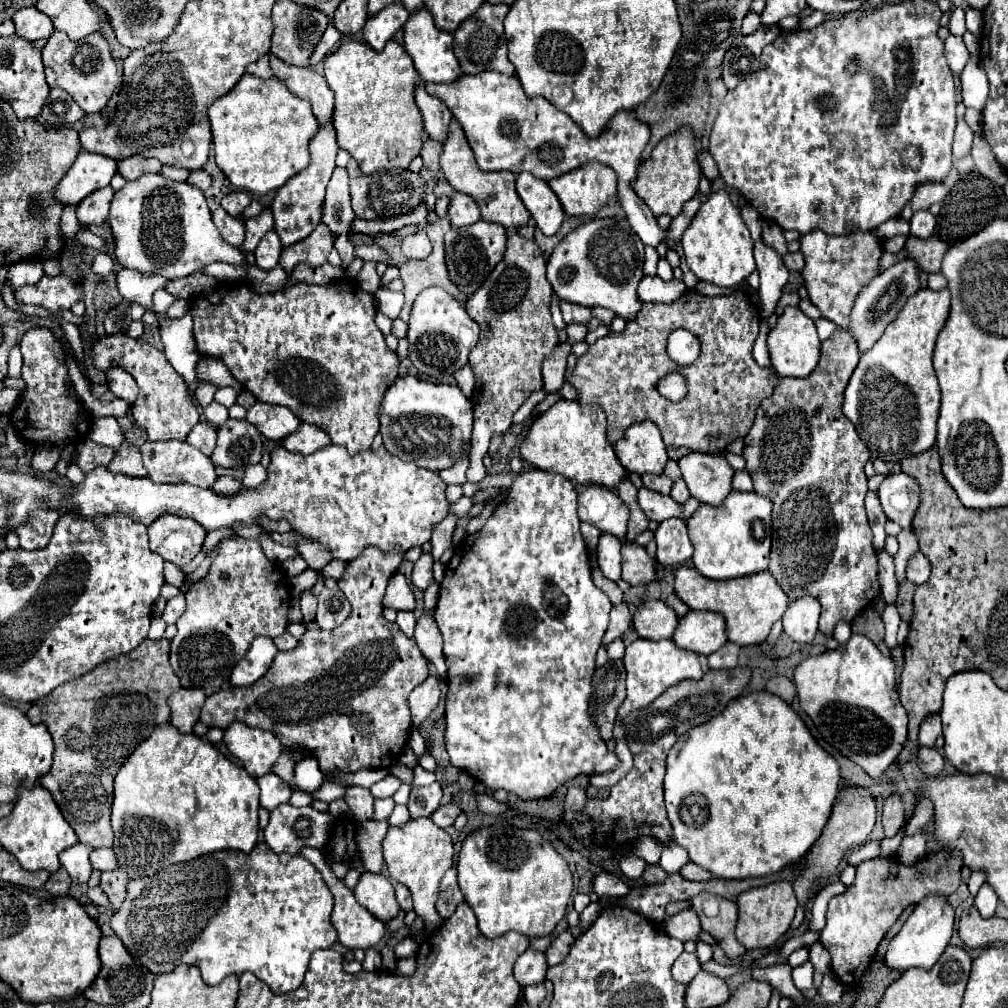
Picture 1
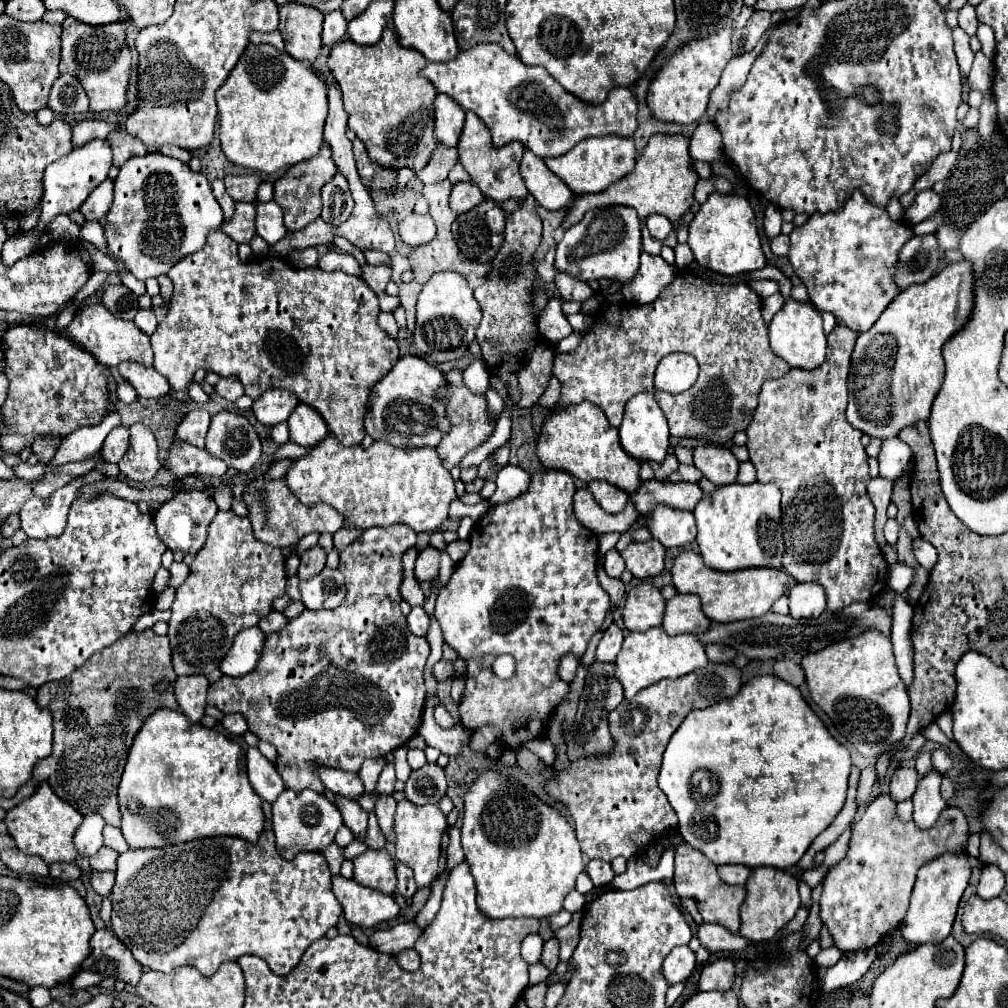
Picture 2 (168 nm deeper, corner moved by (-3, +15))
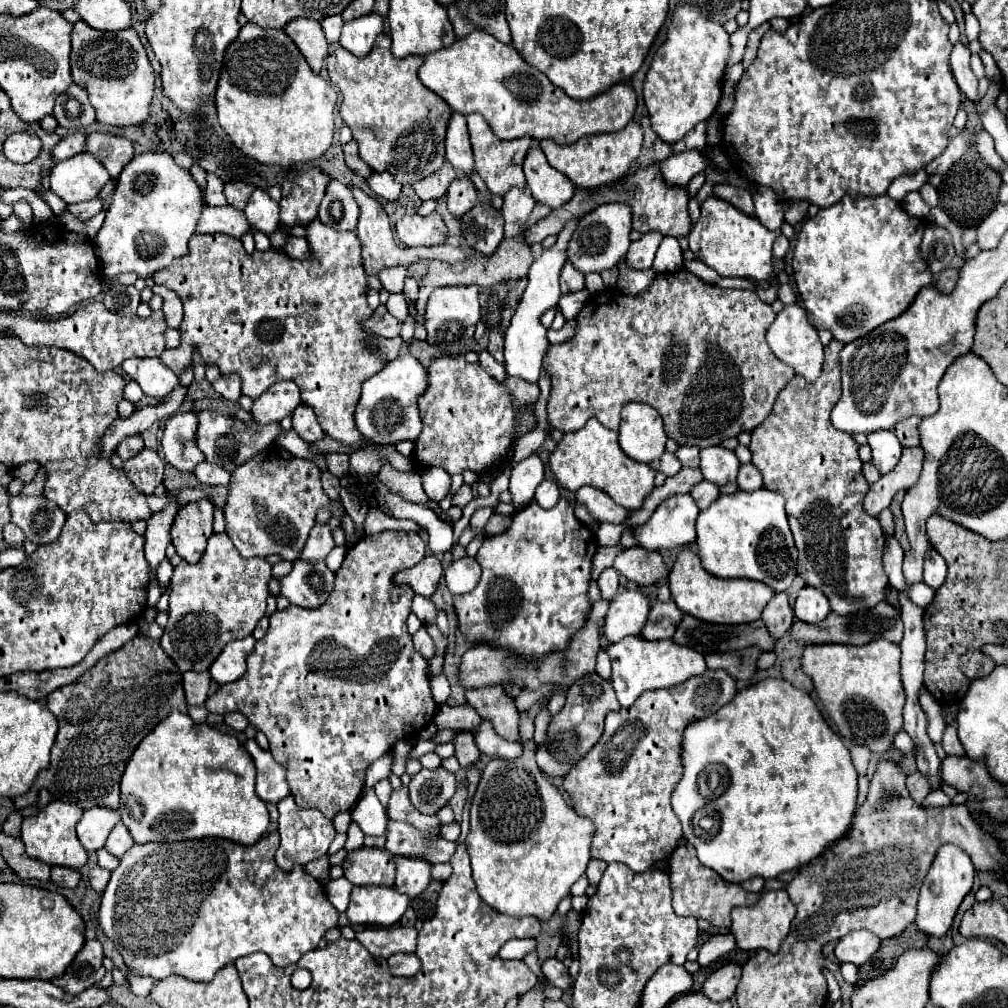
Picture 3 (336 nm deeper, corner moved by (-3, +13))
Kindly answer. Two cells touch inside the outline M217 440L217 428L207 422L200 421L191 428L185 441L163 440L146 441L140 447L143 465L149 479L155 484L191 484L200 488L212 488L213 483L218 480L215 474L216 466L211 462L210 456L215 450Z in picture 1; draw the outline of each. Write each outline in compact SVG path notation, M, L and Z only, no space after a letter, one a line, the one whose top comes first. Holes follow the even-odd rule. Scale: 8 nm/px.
M203 420L191 428L184 442L187 442L187 444L190 444L193 448L197 448L197 450L203 452L205 456L210 457L213 450L215 450L216 440L216 426L210 424L209 421Z
M181 440L146 441L140 447L143 465L149 479L155 484L191 484L200 488L212 488L218 480L215 474L216 466L210 457L205 456L197 448Z

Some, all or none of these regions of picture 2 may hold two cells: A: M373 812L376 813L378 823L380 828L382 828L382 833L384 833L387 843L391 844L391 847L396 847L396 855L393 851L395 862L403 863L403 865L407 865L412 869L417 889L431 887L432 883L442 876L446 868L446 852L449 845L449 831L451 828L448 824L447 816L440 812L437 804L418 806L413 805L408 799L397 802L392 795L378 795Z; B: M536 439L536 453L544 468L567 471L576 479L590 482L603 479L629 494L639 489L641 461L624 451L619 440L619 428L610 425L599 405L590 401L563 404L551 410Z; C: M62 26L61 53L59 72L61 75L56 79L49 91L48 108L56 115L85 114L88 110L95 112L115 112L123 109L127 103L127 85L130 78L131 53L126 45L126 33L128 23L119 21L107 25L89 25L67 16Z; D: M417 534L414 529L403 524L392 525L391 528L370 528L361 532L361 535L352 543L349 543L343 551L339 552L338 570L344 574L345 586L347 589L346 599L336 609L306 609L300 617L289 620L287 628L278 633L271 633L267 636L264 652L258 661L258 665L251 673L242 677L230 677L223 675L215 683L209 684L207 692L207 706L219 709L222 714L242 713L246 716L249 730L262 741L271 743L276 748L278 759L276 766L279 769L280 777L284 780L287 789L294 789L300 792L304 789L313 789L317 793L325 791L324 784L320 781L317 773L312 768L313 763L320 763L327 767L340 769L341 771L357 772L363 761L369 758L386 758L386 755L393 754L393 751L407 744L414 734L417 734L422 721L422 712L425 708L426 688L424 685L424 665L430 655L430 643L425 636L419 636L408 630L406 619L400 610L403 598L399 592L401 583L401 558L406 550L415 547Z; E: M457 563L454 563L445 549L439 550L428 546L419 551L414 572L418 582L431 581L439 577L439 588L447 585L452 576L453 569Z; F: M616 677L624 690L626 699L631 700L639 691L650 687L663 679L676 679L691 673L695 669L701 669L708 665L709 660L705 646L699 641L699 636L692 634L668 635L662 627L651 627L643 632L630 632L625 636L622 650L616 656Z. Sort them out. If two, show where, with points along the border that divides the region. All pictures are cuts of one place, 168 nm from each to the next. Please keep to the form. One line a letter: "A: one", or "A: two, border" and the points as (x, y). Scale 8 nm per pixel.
A: two, border (397, 802), (393, 814), (393, 839), (391, 843)
B: one
C: two, border (61, 74), (71, 74), (81, 84), (88, 99), (89, 109)
D: one
E: two, border (439, 550), (438, 563), (438, 575)
F: one

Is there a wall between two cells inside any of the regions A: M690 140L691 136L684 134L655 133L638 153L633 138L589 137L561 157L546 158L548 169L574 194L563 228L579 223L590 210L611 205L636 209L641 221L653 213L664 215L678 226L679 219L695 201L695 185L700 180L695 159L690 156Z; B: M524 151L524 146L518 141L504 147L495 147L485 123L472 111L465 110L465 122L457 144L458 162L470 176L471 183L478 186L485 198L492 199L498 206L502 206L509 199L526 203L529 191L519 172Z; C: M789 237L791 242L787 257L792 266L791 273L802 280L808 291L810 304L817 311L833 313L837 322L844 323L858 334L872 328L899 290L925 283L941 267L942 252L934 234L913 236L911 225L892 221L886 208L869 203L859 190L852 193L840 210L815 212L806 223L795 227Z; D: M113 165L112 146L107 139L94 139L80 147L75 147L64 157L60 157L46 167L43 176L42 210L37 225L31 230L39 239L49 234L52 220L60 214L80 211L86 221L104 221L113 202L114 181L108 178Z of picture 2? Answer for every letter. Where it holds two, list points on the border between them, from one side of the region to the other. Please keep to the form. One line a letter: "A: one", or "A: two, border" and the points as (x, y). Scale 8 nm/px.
A: two, border (638, 153), (633, 168), (625, 175), (598, 192), (574, 196)
B: one
C: two, border (912, 235), (897, 252), (893, 264), (891, 278), (899, 289)
D: two, border (107, 178), (87, 195), (79, 209)

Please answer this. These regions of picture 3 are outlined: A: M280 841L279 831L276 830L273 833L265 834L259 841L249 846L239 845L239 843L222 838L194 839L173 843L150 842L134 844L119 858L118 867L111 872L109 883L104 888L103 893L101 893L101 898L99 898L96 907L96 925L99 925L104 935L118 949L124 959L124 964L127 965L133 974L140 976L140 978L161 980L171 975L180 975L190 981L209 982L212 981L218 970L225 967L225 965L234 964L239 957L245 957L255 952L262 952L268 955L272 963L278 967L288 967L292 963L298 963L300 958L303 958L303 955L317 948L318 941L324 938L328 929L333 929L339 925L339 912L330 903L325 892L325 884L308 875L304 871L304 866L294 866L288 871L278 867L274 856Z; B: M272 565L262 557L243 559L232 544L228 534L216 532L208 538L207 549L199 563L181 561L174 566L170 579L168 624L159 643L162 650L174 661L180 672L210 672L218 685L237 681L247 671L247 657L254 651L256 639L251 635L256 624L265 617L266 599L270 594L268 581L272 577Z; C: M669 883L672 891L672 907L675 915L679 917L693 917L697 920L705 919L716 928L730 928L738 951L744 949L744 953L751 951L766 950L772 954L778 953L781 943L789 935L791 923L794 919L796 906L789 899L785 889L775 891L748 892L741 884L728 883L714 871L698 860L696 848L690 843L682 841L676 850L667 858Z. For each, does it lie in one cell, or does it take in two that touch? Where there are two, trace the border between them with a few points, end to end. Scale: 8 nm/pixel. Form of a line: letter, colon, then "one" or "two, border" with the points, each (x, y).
A: one
B: two, border (250, 633), (247, 637), (231, 641), (213, 660), (207, 669), (208, 671)
C: two, border (761, 892), (759, 899), (752, 905), (738, 905), (730, 913), (730, 927)

